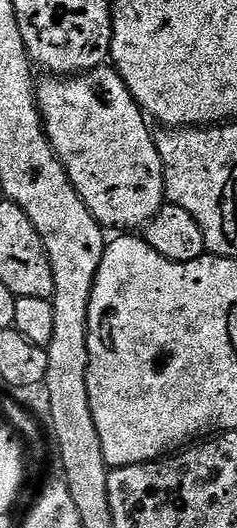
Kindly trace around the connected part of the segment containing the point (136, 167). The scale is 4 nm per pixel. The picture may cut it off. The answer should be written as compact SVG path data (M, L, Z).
M109 64L88 70L86 74L66 78L49 76L46 79L37 86L37 106L41 109L41 120L45 123L51 148L63 164L75 192L79 192L83 204L87 204L91 216L95 216L102 228L114 226L117 232L133 232L136 226L144 227L167 202L165 169L157 151L154 131L149 131L145 111Z

